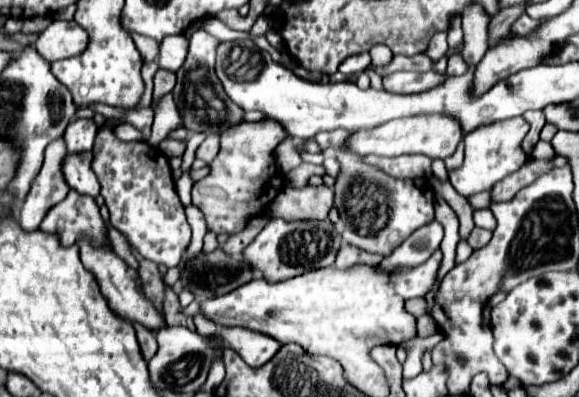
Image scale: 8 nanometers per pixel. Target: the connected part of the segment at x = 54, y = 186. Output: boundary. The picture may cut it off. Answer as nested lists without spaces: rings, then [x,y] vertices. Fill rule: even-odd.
[[[64,138],[52,140],[44,152],[44,164],[32,182],[32,188],[18,212],[24,230],[36,230],[46,212],[66,198],[70,186],[62,176],[62,162],[66,158]]]

